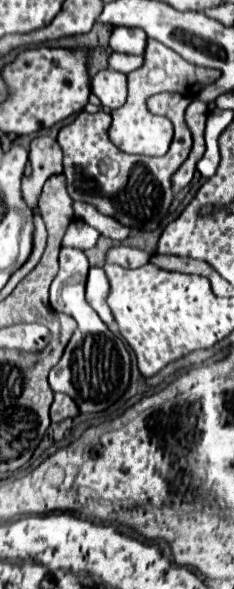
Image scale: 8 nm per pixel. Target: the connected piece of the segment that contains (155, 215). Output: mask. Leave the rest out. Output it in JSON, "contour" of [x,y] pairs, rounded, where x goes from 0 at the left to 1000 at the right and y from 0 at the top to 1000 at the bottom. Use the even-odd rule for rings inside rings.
{"contour":[[[667,160],[624,170],[624,180],[650,194],[709,197],[744,211],[744,238],[726,244],[726,255],[692,268],[632,268],[598,261],[538,261],[504,255],[470,238],[453,221],[470,217],[470,194],[453,190],[342,190],[325,204],[291,214],[274,214],[248,224],[248,244],[265,251],[274,272],[274,299],[291,306],[291,329],[308,340],[359,340],[402,346],[436,363],[462,363],[521,377],[530,384],[556,384],[573,390],[658,390],[675,387],[684,374],[718,363],[718,353],[735,346],[735,309],[726,299],[778,282],[778,275],[803,268],[821,251],[821,228],[786,207],[786,187],[812,177],[812,166],[769,160]],[[427,278],[487,278],[504,282],[504,292],[436,292]]]}

